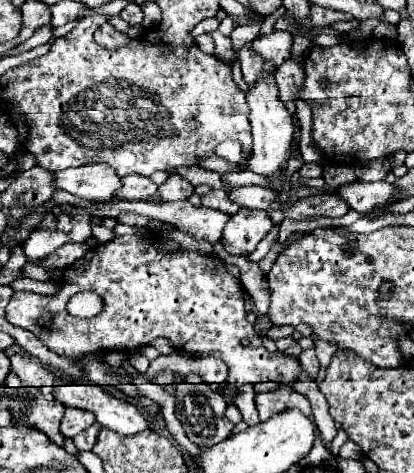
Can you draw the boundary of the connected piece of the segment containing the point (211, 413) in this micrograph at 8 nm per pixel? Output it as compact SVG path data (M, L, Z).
M187 382L177 384L177 388L175 388L175 414L177 414L179 422L183 424L187 438L191 442L195 442L197 446L213 446L213 444L227 440L231 436L235 424L227 420L225 412L227 412L225 398L219 392L211 390L209 384L187 384Z

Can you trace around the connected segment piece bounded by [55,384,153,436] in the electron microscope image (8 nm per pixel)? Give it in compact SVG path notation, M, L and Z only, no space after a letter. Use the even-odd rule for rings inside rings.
M67 384L67 386L55 386L57 388L57 402L65 402L63 406L83 408L91 410L97 418L97 422L121 436L133 436L143 430L151 430L151 418L145 414L145 410L137 404L131 404L127 400L115 398L109 392L105 392L101 386L93 384Z

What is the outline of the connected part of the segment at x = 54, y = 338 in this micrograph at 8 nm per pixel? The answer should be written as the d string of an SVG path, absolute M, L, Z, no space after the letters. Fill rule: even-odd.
M157 234L145 236L117 236L107 244L99 244L75 264L65 268L61 278L61 288L53 296L43 296L37 292L15 292L11 302L5 310L5 320L13 326L25 328L33 332L51 352L65 356L65 358L81 358L83 354L91 352L119 352L131 354L149 346L157 338L167 338L171 346L179 352L191 356L213 356L223 360L229 366L229 382L237 384L235 390L239 392L239 384L257 384L257 382L279 382L279 384L293 384L301 374L301 364L297 356L287 356L283 352L269 352L261 336L255 332L253 324L247 322L247 302L245 290L241 280L235 278L225 262L221 262L213 254L201 254L195 250L173 248L165 244ZM77 292L95 292L103 300L103 310L93 318L75 318L67 312L67 302ZM47 314L51 316L51 326L41 326L39 318Z

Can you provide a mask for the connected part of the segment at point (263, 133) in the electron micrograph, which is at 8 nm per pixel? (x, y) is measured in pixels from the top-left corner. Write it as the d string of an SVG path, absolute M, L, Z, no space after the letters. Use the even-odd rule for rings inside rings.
M265 78L255 86L255 90L247 92L247 104L251 108L251 128L253 128L253 156L243 162L243 166L255 174L271 176L281 172L291 158L291 142L293 142L293 120L287 112L285 104L279 100L277 84L271 78Z

